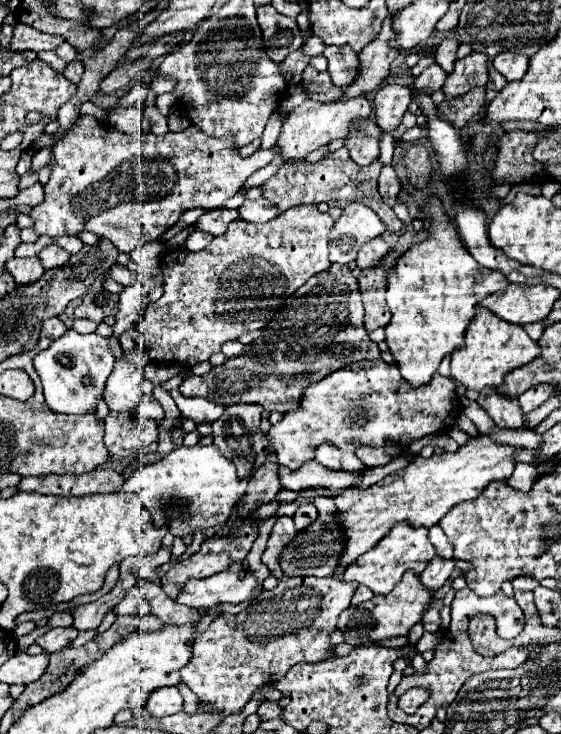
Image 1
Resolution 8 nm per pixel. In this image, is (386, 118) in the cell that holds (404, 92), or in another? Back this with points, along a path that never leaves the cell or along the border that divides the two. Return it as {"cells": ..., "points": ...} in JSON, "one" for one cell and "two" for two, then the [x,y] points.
{"cells":"one","points":[[391,97]]}

